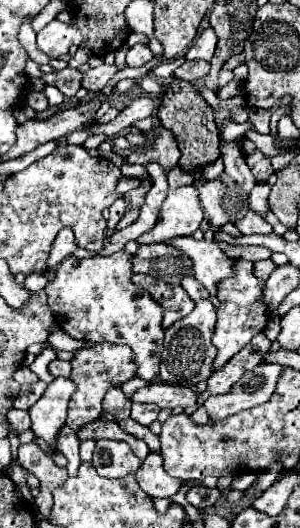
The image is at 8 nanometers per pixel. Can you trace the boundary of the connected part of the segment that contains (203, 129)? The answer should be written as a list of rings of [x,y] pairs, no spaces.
[[[174,79],[168,85],[168,89],[162,97],[162,105],[158,109],[158,117],[160,117],[160,123],[174,135],[178,149],[182,151],[178,167],[184,173],[202,171],[208,163],[212,163],[220,157],[220,137],[218,137],[218,127],[214,123],[212,109],[190,83]]]

